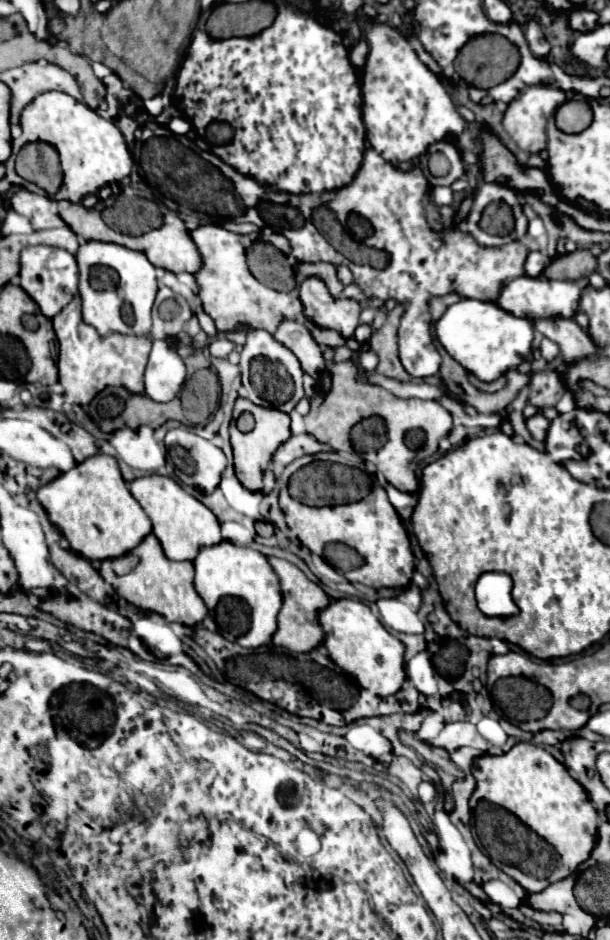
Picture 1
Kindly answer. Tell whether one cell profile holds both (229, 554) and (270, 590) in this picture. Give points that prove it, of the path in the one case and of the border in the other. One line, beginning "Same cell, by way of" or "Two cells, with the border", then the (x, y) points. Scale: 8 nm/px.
Same cell, by way of (243, 574), (260, 586)

